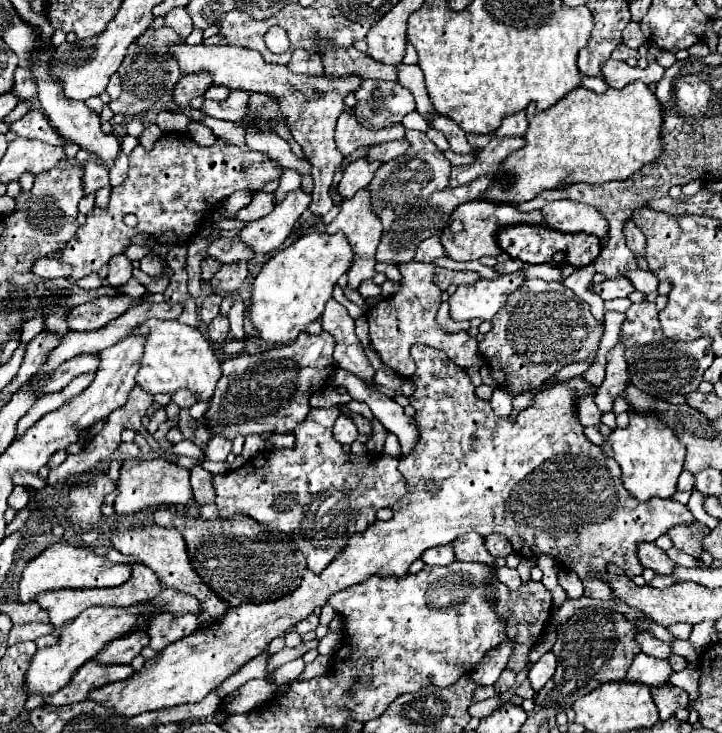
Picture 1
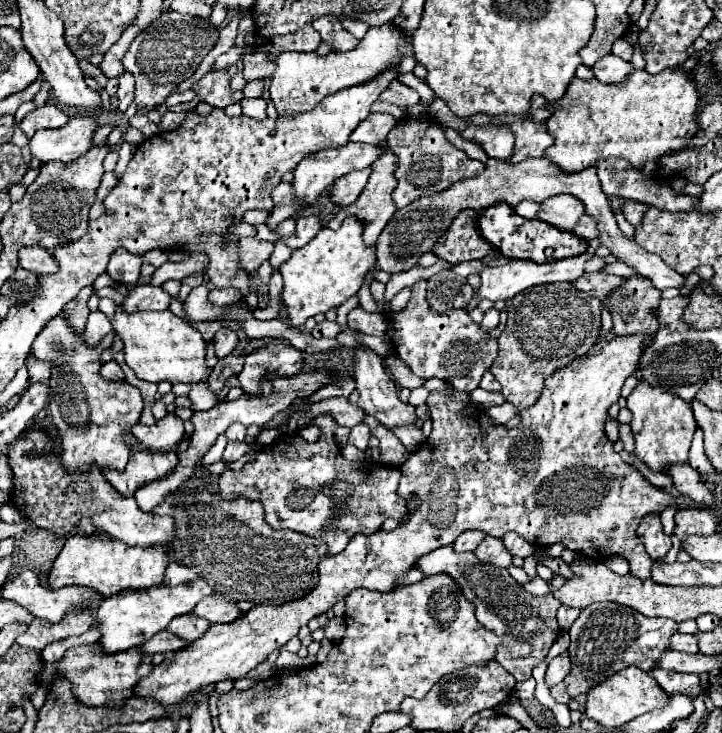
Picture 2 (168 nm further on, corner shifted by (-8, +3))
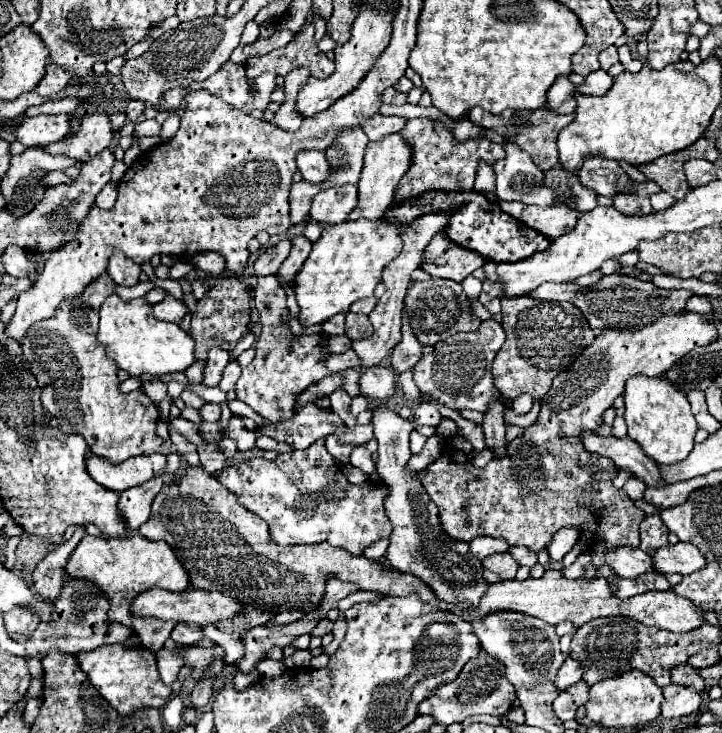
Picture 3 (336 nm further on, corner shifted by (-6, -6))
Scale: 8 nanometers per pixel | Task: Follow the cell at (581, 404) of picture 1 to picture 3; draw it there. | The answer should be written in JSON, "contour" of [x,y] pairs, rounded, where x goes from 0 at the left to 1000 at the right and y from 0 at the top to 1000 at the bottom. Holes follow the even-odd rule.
{"contour":[[[873,651],[867,659],[864,659],[864,673],[873,678],[873,681],[889,681],[892,678],[892,670],[895,670],[895,659],[886,656],[884,651]]]}

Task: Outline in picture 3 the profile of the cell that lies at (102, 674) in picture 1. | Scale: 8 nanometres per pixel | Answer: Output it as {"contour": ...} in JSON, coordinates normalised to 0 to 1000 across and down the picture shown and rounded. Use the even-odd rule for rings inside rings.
{"contour":[[[169,877],[141,880],[127,888],[116,888],[105,894],[108,907],[130,935],[130,940],[166,973],[186,975],[199,965],[227,965],[235,956],[238,937],[227,935],[222,918],[216,913],[216,894],[202,883],[177,885]]]}

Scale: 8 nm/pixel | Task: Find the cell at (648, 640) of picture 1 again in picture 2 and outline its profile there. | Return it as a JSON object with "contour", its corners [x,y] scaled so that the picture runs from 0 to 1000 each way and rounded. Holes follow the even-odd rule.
{"contour":[[[936,865],[936,870],[931,870],[931,887],[939,889],[967,889],[967,870],[958,865]]]}

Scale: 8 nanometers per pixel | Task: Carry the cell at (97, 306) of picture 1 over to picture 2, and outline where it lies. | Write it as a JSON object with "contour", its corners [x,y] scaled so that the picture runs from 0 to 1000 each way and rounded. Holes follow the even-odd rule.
{"contour":[[[186,390],[175,409],[172,409],[172,420],[177,426],[188,426],[188,423],[233,423],[238,412],[238,404],[230,401],[224,393],[219,390]]]}

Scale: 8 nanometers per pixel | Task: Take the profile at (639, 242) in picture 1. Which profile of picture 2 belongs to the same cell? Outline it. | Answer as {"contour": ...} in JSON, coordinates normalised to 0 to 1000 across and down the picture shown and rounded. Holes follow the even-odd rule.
{"contour":[[[867,273],[864,281],[861,281],[861,289],[864,289],[864,295],[867,295],[867,300],[870,300],[873,306],[884,308],[884,306],[889,303],[889,295],[892,295],[892,289],[895,289],[898,284],[900,284],[900,281],[895,281],[895,278],[889,278],[889,276]]]}

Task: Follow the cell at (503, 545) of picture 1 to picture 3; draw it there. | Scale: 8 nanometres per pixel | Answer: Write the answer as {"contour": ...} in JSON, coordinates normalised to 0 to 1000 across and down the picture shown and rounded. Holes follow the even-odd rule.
{"contour":[[[720,744],[717,746],[706,746],[704,754],[717,765],[717,771],[729,771],[729,774],[742,771],[742,754],[729,749],[729,746],[720,746]]]}

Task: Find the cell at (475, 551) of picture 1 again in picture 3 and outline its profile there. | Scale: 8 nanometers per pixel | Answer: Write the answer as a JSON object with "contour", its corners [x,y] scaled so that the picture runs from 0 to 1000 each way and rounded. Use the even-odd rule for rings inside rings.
{"contour":[[[690,754],[690,757],[676,757],[668,763],[670,776],[693,784],[693,790],[712,790],[717,779],[717,768],[709,763],[706,754]]]}

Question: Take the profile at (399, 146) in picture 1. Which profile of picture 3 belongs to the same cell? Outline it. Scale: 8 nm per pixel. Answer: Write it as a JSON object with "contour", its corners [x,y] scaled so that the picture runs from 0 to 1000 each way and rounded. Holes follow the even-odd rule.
{"contour":[[[416,206],[416,211],[410,214],[410,222],[418,241],[435,252],[457,244],[454,239],[463,239],[463,228],[457,228],[446,206]]]}

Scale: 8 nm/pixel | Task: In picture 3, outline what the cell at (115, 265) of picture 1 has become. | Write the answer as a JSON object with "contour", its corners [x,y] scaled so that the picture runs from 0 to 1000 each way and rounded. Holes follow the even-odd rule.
{"contour":[[[158,345],[150,359],[150,375],[161,389],[188,389],[197,367],[169,345]]]}

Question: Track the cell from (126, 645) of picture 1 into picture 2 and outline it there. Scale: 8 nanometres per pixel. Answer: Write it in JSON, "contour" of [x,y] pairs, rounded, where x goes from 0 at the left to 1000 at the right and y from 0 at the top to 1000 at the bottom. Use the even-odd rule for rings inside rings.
{"contour":[[[224,859],[222,865],[213,865],[213,868],[197,881],[197,889],[202,889],[205,895],[213,895],[213,892],[219,892],[219,889],[233,889],[233,887],[244,889],[244,887],[258,884],[258,881],[263,881],[263,876],[258,876],[258,873],[252,873],[252,870],[244,870],[244,868],[235,865],[233,859]]]}

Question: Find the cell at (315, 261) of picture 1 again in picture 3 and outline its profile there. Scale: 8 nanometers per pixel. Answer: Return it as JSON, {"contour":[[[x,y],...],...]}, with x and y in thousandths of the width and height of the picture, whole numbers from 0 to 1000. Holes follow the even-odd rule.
{"contour":[[[493,299],[449,312],[446,323],[432,332],[432,342],[404,386],[410,411],[416,416],[416,443],[429,446],[449,441],[471,424],[479,427],[490,411],[512,405],[518,400],[518,392],[526,386],[529,367],[554,342],[557,329],[548,304]]]}

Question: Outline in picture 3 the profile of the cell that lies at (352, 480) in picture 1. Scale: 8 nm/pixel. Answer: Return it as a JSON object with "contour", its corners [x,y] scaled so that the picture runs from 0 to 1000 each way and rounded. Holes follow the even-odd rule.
{"contour":[[[449,602],[432,604],[424,615],[385,618],[382,626],[346,626],[313,637],[302,656],[349,700],[360,703],[371,719],[380,741],[416,744],[454,738],[463,746],[474,746],[488,757],[501,752],[524,735],[535,735],[543,727],[543,716],[532,700],[532,692],[465,692],[482,683],[499,683],[504,670],[482,659],[468,632],[457,623]]]}

